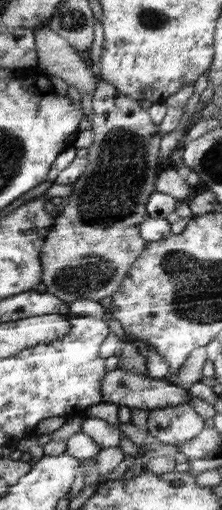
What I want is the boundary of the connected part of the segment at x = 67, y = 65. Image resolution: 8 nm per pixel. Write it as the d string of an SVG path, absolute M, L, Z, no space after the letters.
M47 25L34 30L35 46L38 54L38 67L47 75L60 77L68 87L74 87L78 93L94 94L97 79L82 55L52 31Z

